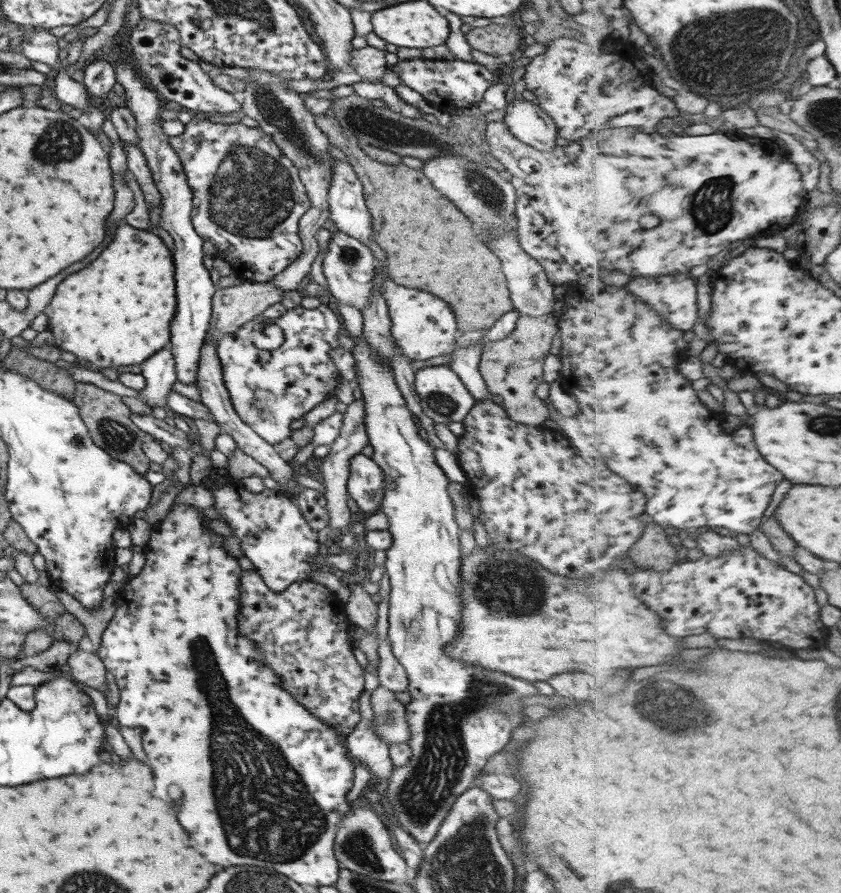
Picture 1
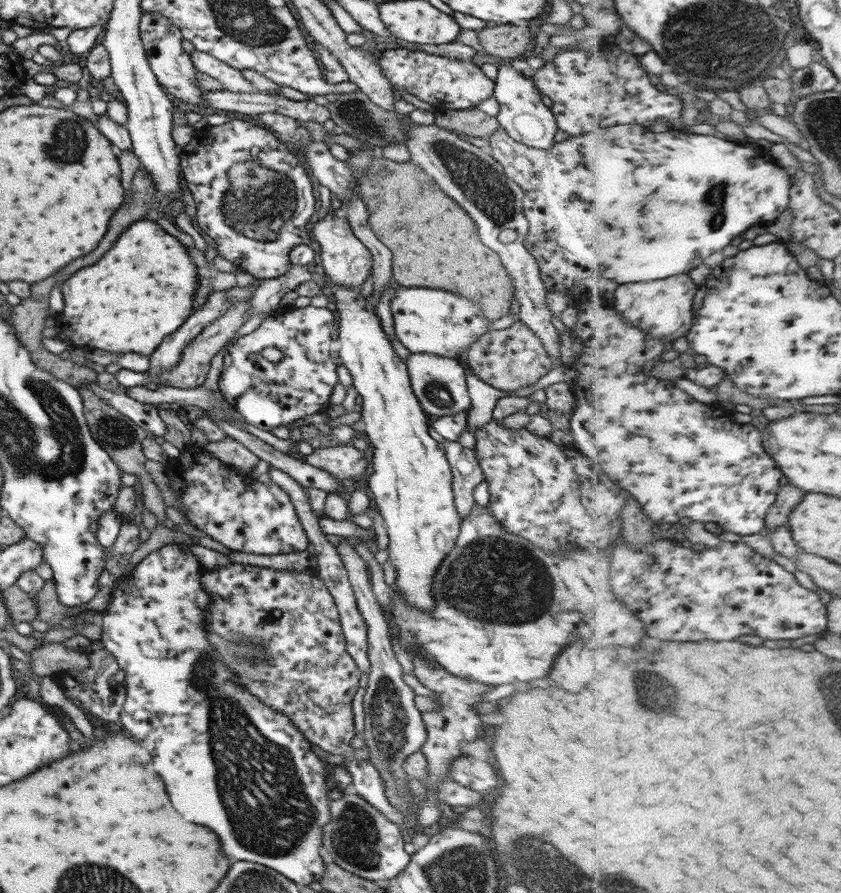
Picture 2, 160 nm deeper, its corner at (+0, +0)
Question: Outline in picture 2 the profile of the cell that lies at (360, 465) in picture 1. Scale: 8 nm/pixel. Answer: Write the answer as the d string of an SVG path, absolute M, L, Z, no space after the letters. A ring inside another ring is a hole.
M349 443L337 447L313 449L311 454L305 455L305 462L332 474L339 481L342 478L352 478L354 482L367 466L363 452Z

